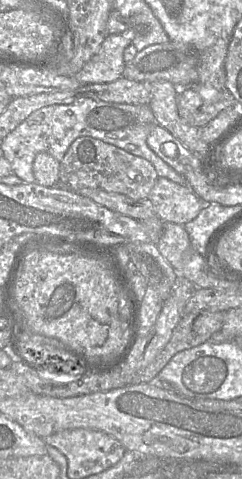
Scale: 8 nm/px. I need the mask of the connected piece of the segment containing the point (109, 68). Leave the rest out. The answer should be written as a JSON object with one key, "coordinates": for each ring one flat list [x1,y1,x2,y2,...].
{"coordinates":[[134,28,120,34,108,34,97,54,74,78,82,85,110,83,121,78,126,65,124,51,137,34]]}

